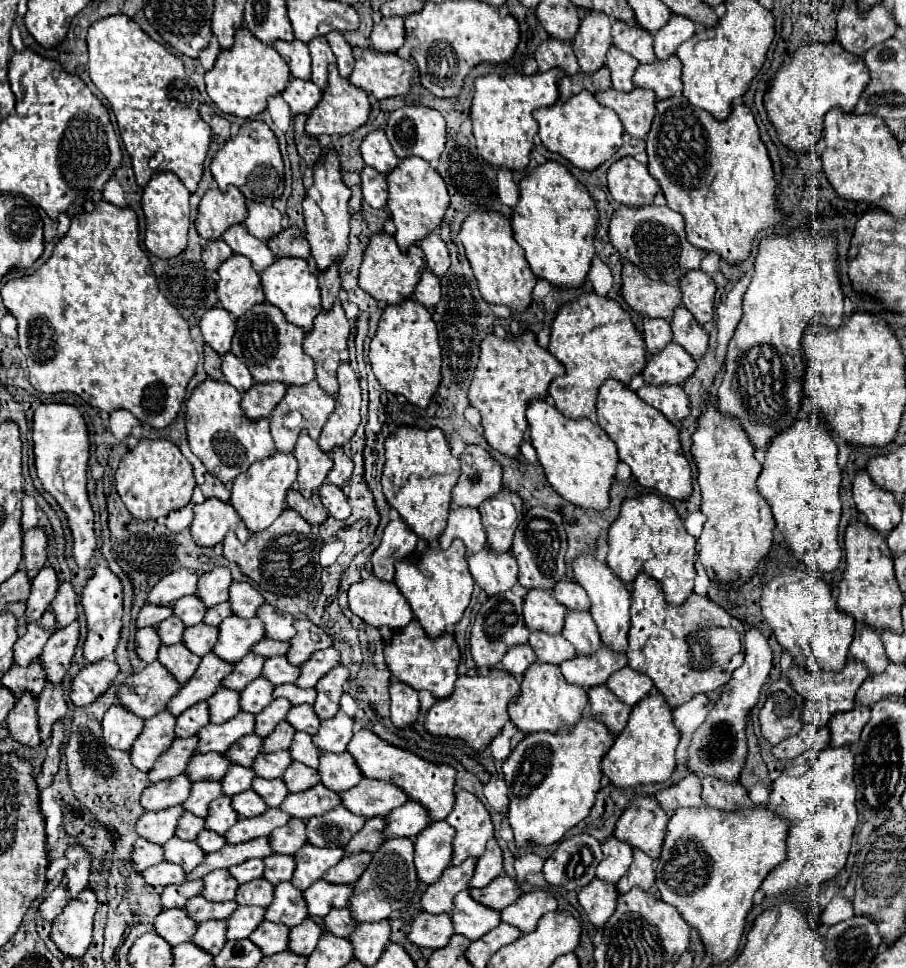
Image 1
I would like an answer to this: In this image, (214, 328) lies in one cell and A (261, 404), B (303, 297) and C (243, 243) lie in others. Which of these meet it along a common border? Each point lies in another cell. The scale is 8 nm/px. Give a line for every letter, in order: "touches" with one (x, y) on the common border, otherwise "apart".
A: apart
B: apart
C: apart

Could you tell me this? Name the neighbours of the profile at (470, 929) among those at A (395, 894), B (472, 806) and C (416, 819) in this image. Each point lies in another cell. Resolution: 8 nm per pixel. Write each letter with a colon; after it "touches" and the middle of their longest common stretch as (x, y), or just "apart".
A: apart
B: apart
C: apart

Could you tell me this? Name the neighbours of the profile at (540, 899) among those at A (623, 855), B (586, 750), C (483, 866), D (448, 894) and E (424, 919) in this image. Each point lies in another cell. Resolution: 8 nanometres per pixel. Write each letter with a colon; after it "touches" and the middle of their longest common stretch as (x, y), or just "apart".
A: apart
B: apart
C: apart
D: apart
E: apart

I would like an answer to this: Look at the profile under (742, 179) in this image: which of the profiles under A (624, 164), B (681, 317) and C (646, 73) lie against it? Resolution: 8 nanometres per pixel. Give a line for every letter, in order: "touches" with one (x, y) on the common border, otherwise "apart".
A: touches (654, 177)
B: apart
C: touches (669, 97)

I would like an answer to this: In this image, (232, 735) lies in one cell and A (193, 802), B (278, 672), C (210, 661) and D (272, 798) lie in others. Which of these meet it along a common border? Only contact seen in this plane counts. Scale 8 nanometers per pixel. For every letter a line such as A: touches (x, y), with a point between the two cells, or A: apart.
A: apart
B: apart
C: apart
D: apart

